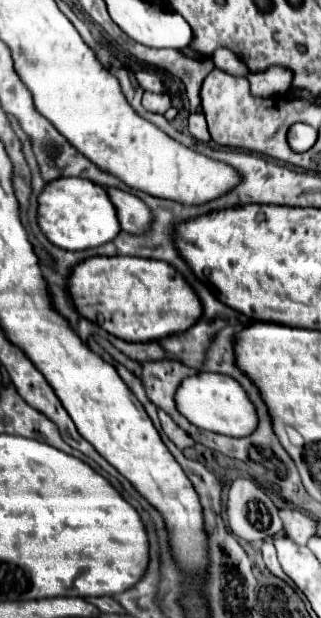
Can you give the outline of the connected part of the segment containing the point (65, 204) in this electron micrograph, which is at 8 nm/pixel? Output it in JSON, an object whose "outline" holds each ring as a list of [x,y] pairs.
{"outline":[[[56,179],[50,181],[38,197],[38,223],[42,233],[56,247],[66,251],[84,251],[96,249],[104,243],[114,241],[122,231],[120,221],[116,217],[116,207],[110,201],[106,189],[88,179]]]}

